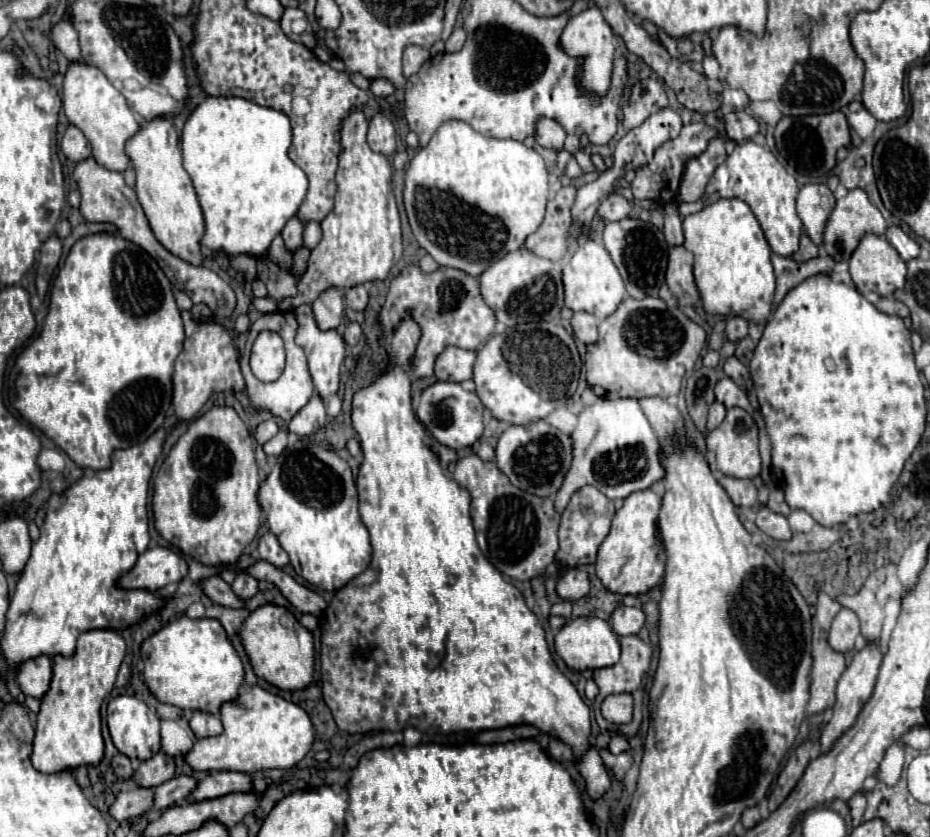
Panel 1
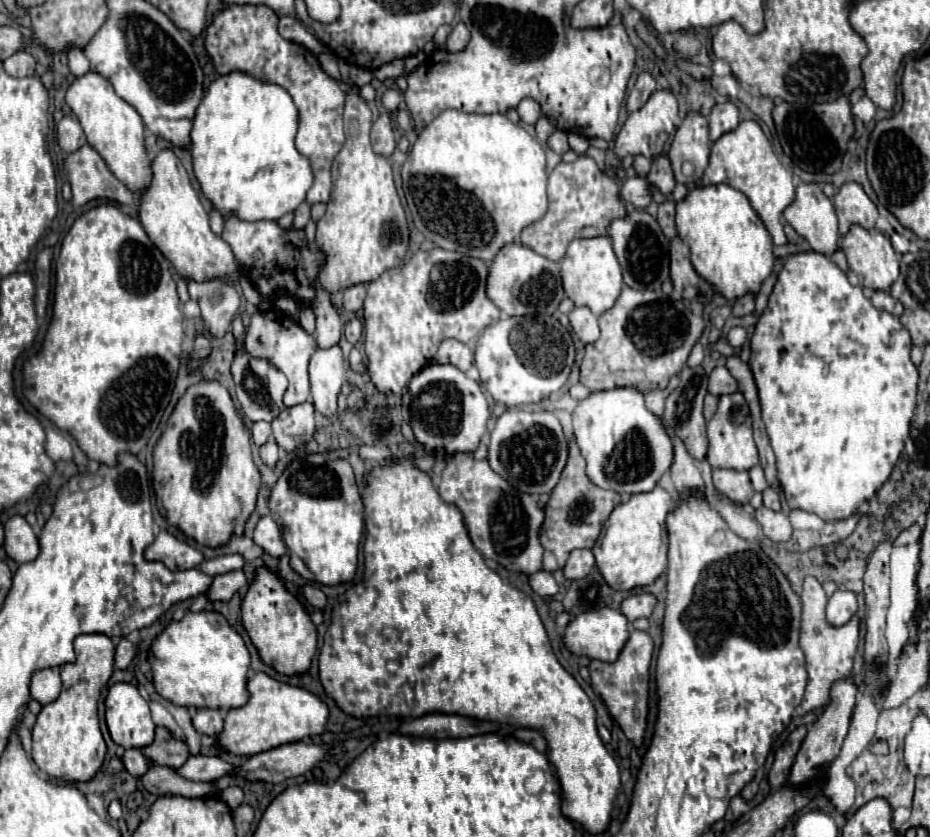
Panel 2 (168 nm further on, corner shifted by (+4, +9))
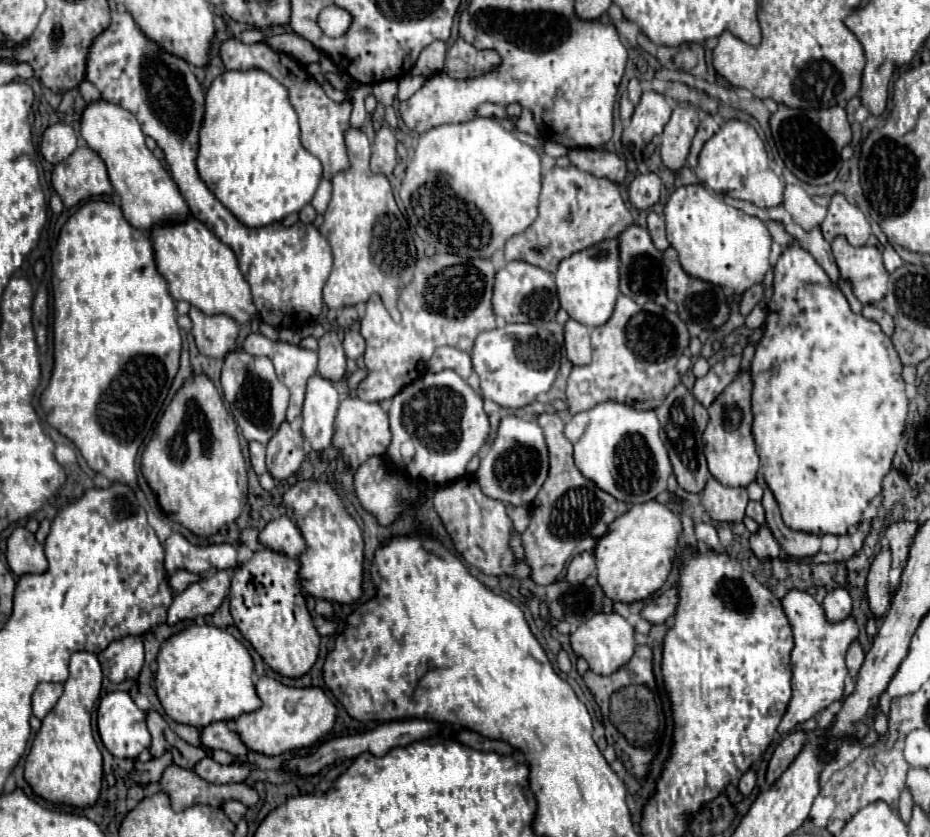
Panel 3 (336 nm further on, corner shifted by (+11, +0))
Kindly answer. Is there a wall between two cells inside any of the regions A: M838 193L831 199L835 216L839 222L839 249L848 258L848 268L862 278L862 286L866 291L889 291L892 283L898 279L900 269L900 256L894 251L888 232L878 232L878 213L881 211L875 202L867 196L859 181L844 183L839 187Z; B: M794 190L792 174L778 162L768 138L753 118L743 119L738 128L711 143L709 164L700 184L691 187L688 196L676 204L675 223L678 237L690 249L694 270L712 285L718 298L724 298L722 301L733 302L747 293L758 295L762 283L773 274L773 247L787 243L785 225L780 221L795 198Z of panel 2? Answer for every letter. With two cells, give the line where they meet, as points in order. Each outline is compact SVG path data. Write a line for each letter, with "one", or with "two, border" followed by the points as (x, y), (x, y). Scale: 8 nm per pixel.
A: two, border (877, 228), (867, 229), (854, 224), (841, 237)
B: two, border (699, 185), (704, 186), (722, 182), (739, 189), (761, 219), (774, 245)

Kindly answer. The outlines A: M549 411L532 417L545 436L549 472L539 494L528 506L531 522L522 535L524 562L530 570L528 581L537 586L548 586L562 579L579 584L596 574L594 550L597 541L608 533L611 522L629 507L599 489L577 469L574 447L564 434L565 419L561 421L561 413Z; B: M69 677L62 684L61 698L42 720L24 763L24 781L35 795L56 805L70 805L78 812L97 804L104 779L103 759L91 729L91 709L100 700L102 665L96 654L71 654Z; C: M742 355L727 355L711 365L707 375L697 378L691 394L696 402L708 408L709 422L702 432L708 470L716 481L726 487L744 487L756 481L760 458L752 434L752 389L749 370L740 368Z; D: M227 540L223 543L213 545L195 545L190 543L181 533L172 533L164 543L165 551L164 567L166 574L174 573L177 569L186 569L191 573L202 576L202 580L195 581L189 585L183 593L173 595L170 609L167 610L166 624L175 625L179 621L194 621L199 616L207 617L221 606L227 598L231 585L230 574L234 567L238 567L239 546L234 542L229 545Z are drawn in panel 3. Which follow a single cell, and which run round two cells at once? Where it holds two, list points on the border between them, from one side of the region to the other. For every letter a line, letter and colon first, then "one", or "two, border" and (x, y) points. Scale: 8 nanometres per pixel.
A: two, border (593, 552), (591, 550), (579, 552), (567, 564), (563, 578)
B: one
C: two, border (739, 367), (730, 382), (710, 403), (708, 408)
D: two, border (230, 572), (216, 569), (201, 575)

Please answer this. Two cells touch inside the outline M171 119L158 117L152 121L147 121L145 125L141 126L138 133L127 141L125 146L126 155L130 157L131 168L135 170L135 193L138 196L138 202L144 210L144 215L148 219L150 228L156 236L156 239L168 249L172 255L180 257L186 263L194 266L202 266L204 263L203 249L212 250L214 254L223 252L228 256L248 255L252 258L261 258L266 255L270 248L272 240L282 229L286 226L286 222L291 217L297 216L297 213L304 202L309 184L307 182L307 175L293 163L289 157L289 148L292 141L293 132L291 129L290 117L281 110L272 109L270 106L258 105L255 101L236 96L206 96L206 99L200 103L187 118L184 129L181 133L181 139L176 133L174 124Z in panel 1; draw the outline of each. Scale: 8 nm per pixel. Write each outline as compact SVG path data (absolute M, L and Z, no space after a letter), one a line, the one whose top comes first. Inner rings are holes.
M206 96L206 99L204 99L202 103L193 110L190 117L187 118L183 128L180 139L183 167L192 179L192 184L194 190L196 190L196 196L198 196L198 201L202 208L205 221L205 232L201 239L202 246L212 250L214 254L222 251L228 256L244 254L259 259L261 256L266 255L269 250L268 248L271 246L272 240L278 233L281 233L282 229L286 226L286 222L288 222L291 217L297 216L300 206L302 205L302 202L304 202L309 189L306 173L304 173L296 163L293 163L292 159L289 157L289 148L293 136L290 117L281 110L272 109L270 106L258 105L257 102L250 101L243 97Z
M162 117L147 121L127 141L125 151L136 174L134 188L137 201L140 202L156 239L172 255L191 265L202 266L204 246L201 239L205 232L205 221L192 179L183 167L180 140L172 121Z

